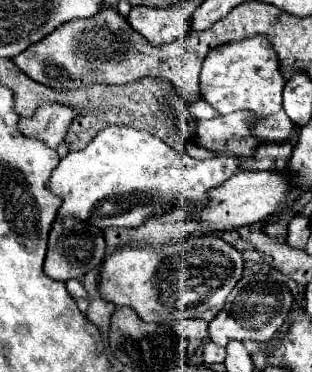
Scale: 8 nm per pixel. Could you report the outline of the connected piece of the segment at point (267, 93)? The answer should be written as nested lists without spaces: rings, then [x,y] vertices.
[[[256,35],[252,39],[242,39],[232,43],[222,43],[220,47],[214,47],[202,63],[202,73],[200,73],[202,97],[220,115],[228,115],[240,109],[250,109],[256,115],[266,117],[254,127],[254,135],[258,135],[258,139],[262,139],[264,143],[290,141],[292,137],[294,125],[282,109],[284,85],[286,85],[286,79],[282,75],[280,59],[272,43],[264,35]]]

